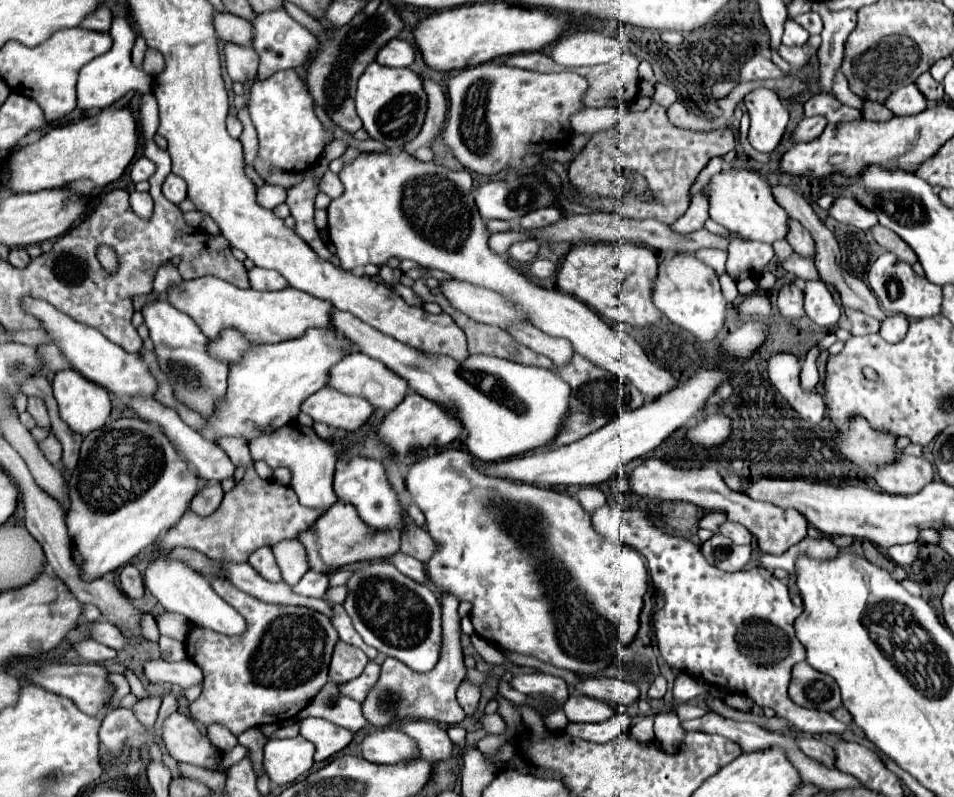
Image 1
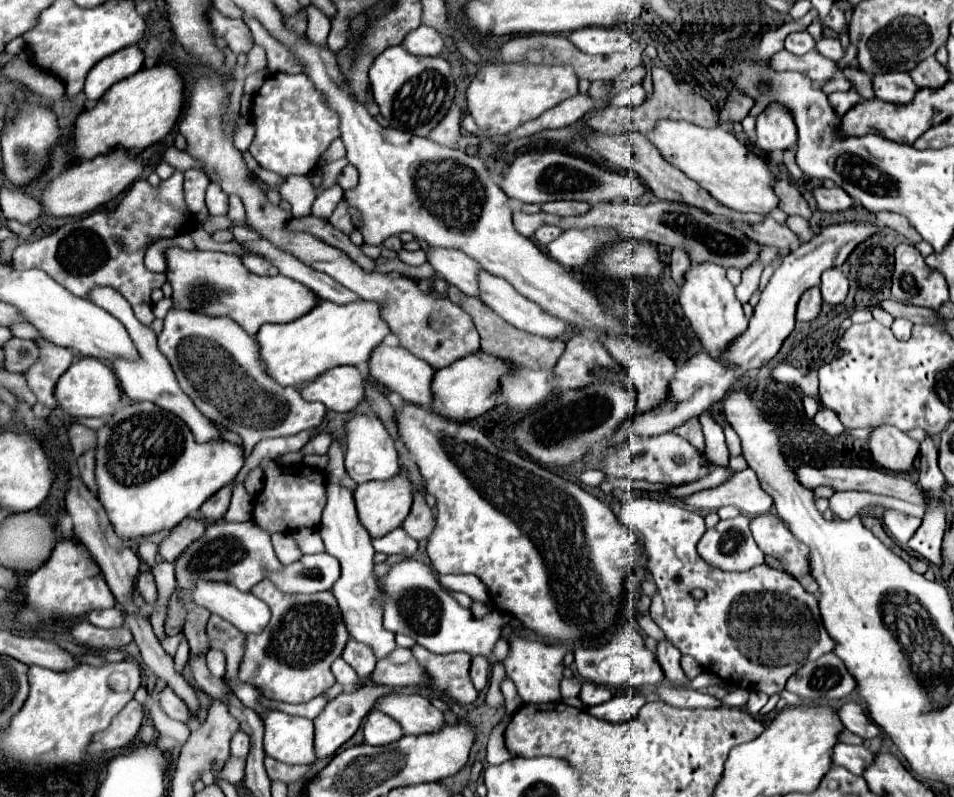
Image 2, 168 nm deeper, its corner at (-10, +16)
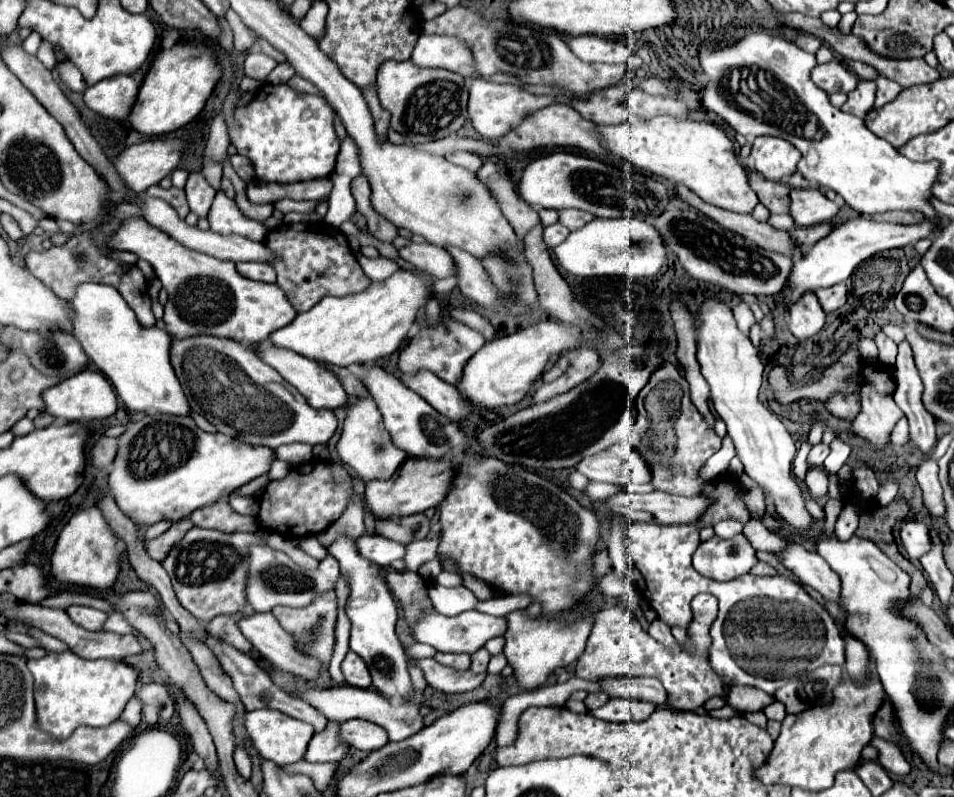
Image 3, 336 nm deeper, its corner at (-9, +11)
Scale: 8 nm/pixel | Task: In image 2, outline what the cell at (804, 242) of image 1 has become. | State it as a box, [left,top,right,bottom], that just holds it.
[774,180,812,220]

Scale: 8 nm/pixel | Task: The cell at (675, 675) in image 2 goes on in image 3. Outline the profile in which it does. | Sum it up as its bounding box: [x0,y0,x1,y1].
[649,619,675,645]

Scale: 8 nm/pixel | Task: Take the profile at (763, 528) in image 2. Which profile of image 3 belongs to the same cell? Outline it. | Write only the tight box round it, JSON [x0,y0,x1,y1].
[779,543,841,603]

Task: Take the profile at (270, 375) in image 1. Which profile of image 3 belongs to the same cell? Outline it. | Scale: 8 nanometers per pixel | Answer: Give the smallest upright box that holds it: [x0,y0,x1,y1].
[269,269,435,367]

